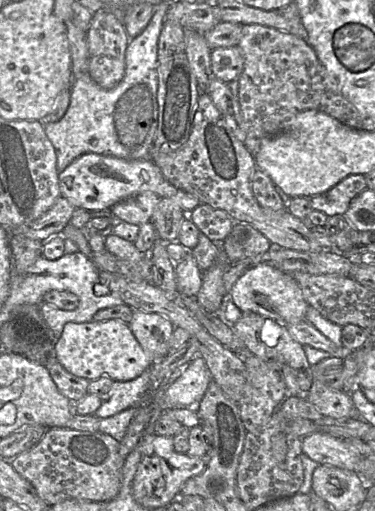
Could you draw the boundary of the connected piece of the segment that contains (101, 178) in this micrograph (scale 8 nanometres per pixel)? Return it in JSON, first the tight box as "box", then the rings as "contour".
{"box":[60,153,201,214],"contour":[[[85,153],[72,161],[60,174],[60,195],[75,209],[88,212],[110,209],[119,201],[144,191],[151,191],[162,198],[176,198],[183,211],[188,214],[201,203],[194,196],[177,189],[162,175],[151,158],[125,160],[96,153]]]}

